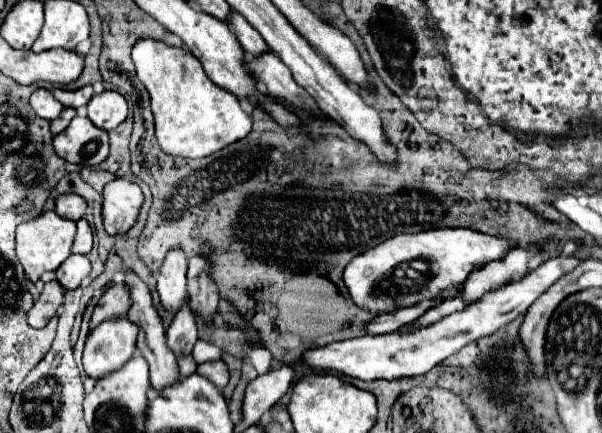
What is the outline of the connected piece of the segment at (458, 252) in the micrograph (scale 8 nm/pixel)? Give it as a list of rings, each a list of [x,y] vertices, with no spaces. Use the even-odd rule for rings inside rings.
[[[443,227],[421,233],[399,233],[379,243],[377,247],[371,247],[365,253],[353,257],[343,271],[343,281],[353,303],[359,309],[365,309],[375,315],[375,319],[365,323],[365,331],[369,335],[385,335],[385,333],[395,333],[399,327],[421,317],[429,307],[437,305],[441,297],[453,295],[455,289],[459,289],[451,285],[461,285],[473,269],[485,265],[487,261],[501,259],[513,247],[515,243],[509,239],[501,239],[501,237],[497,239],[465,227],[461,229]],[[401,307],[411,307],[411,309],[401,309]]]

